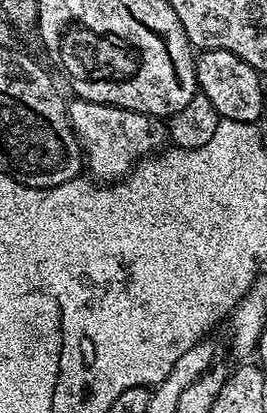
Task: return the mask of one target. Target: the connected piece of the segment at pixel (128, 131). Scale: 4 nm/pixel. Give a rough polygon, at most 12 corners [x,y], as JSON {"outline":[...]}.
{"outline":[[68,100],[88,174],[120,181],[162,146],[148,115]]}

